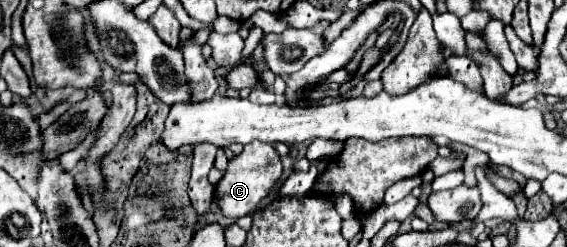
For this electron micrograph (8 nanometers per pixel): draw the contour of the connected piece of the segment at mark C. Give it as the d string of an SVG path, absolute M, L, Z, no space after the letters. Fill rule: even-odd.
M250 143L244 151L228 161L228 169L224 177L214 185L214 203L228 219L238 219L242 215L252 213L264 197L278 185L282 177L282 163L278 151L270 143Z

